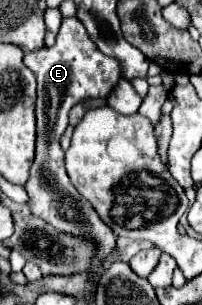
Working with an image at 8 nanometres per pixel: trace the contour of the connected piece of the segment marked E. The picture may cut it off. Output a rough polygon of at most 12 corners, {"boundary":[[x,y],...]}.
{"boundary":[[78,17],[52,47],[24,53],[36,75],[32,215],[96,243],[116,235],[72,185],[60,137],[82,99],[108,97],[120,65]]}

